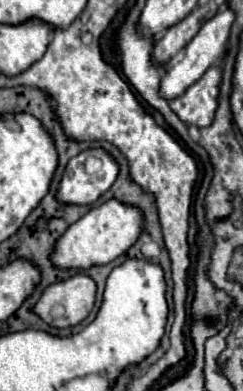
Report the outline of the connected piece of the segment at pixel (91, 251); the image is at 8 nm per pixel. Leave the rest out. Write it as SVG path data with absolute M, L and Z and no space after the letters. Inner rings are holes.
M112 197L106 203L90 209L78 223L72 223L66 233L58 239L54 249L54 265L68 269L88 269L92 265L106 265L118 255L126 253L142 235L144 231L144 211L136 205L122 203L120 199Z

